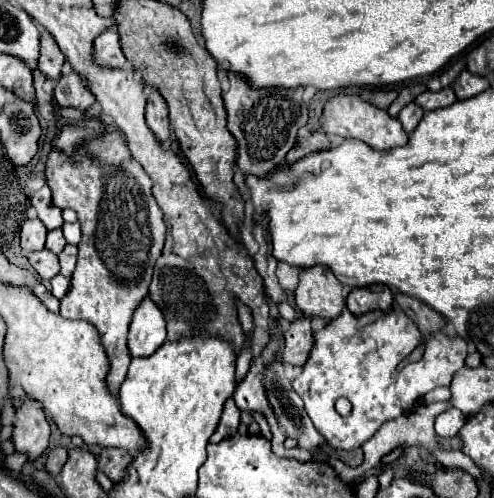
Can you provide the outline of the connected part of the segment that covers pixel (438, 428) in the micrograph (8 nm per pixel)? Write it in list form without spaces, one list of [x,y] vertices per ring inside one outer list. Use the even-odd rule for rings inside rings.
[[[449,408],[449,410],[445,410],[445,412],[441,412],[437,416],[437,420],[435,420],[435,432],[437,432],[437,436],[453,438],[461,430],[463,424],[465,424],[465,416],[459,410]]]

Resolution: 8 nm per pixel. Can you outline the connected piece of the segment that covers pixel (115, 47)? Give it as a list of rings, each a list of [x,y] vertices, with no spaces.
[[[107,30],[95,38],[95,62],[111,66],[123,66],[127,62],[119,44],[117,30]]]

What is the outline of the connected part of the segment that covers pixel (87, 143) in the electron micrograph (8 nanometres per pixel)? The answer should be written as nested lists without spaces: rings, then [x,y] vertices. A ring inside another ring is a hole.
[[[105,124],[101,136],[83,140],[75,148],[75,156],[51,148],[45,164],[45,178],[55,204],[59,208],[73,208],[81,224],[79,260],[73,272],[71,290],[61,298],[61,314],[69,320],[85,320],[97,328],[101,344],[111,360],[107,384],[111,392],[117,392],[131,362],[127,330],[133,308],[149,294],[153,266],[165,244],[163,212],[151,194],[147,172],[131,158],[121,130],[111,124]]]

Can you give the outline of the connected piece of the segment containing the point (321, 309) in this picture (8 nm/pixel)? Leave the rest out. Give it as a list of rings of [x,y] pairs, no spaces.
[[[311,266],[299,272],[295,302],[305,316],[337,318],[345,308],[343,284],[327,266]]]

